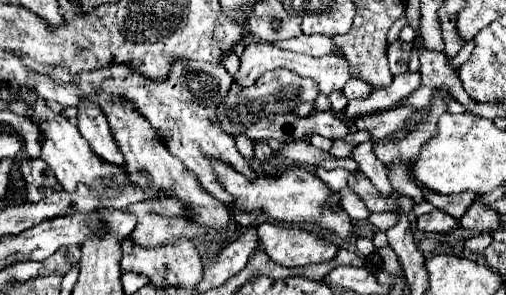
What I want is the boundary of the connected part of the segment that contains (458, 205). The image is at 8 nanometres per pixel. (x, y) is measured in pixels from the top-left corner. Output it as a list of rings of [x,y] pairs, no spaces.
[[[422,187],[422,193],[424,193],[424,199],[428,203],[432,203],[436,209],[442,209],[442,211],[450,213],[452,217],[458,217],[458,219],[468,211],[468,207],[476,199],[476,193],[472,193],[472,191],[464,191],[460,195],[438,195],[436,191]]]

